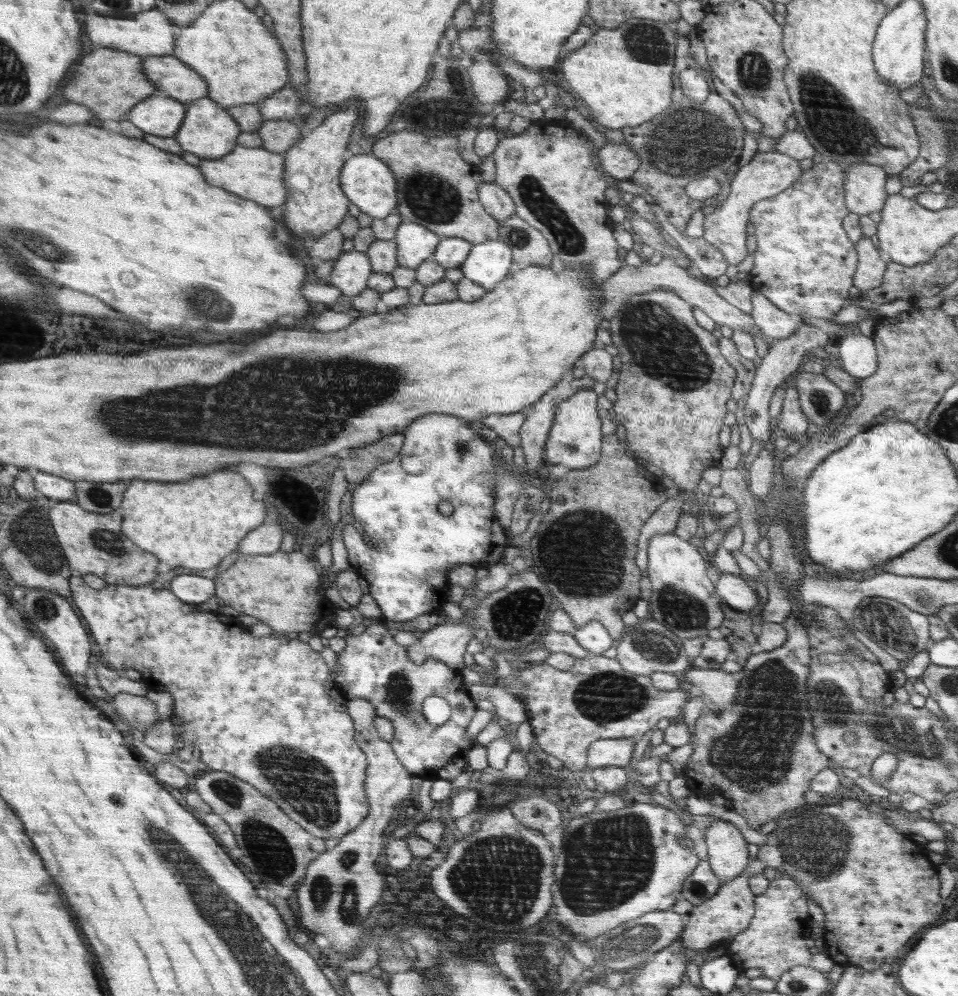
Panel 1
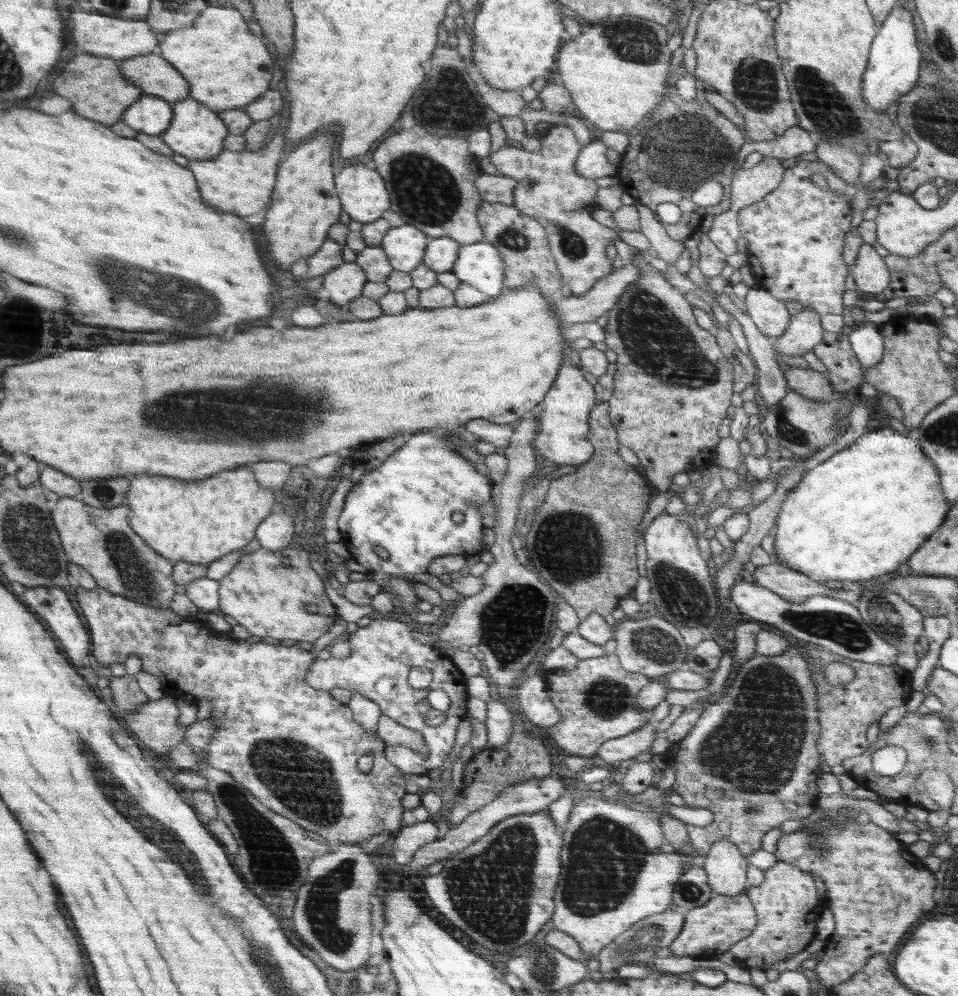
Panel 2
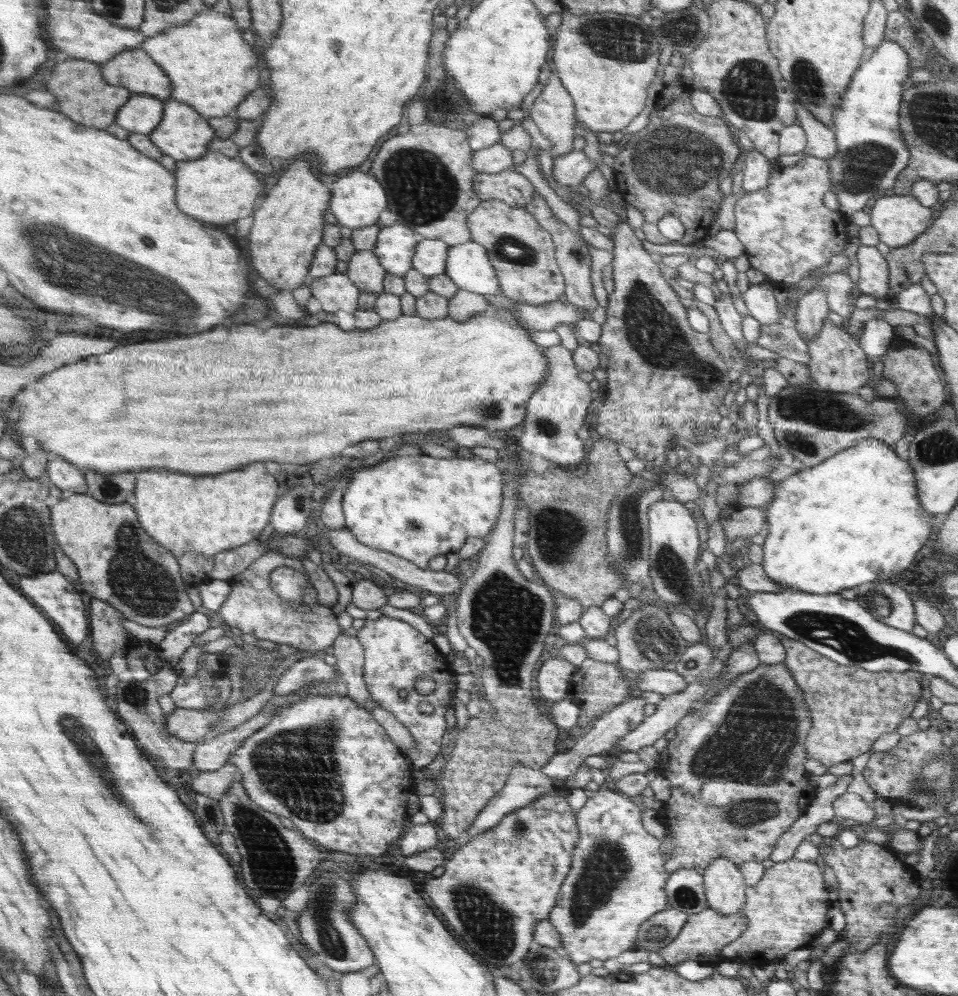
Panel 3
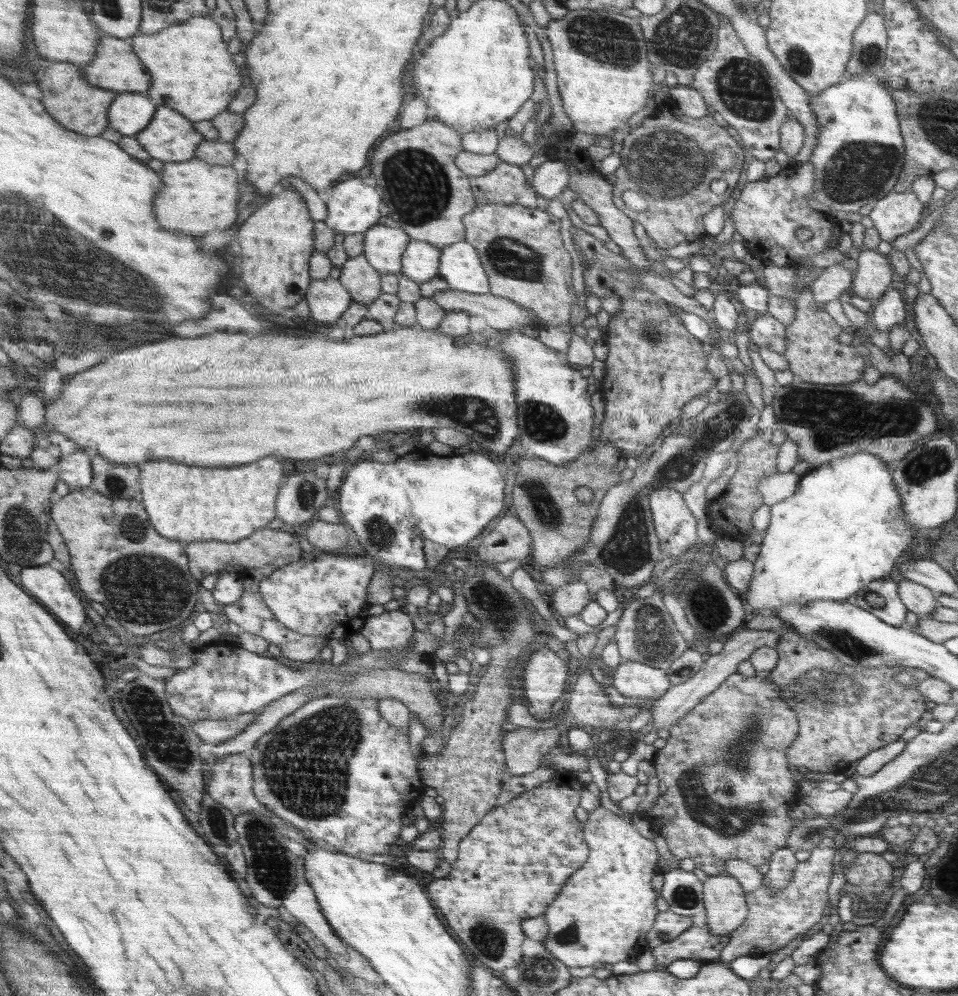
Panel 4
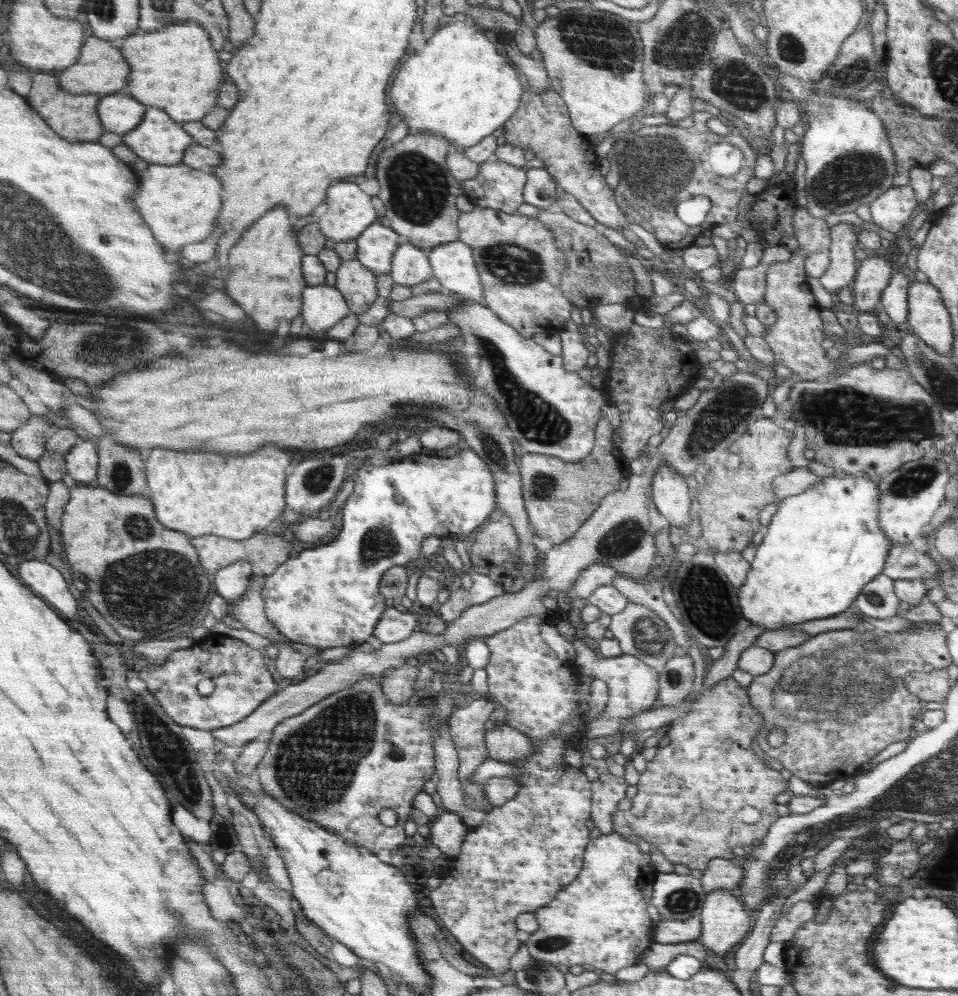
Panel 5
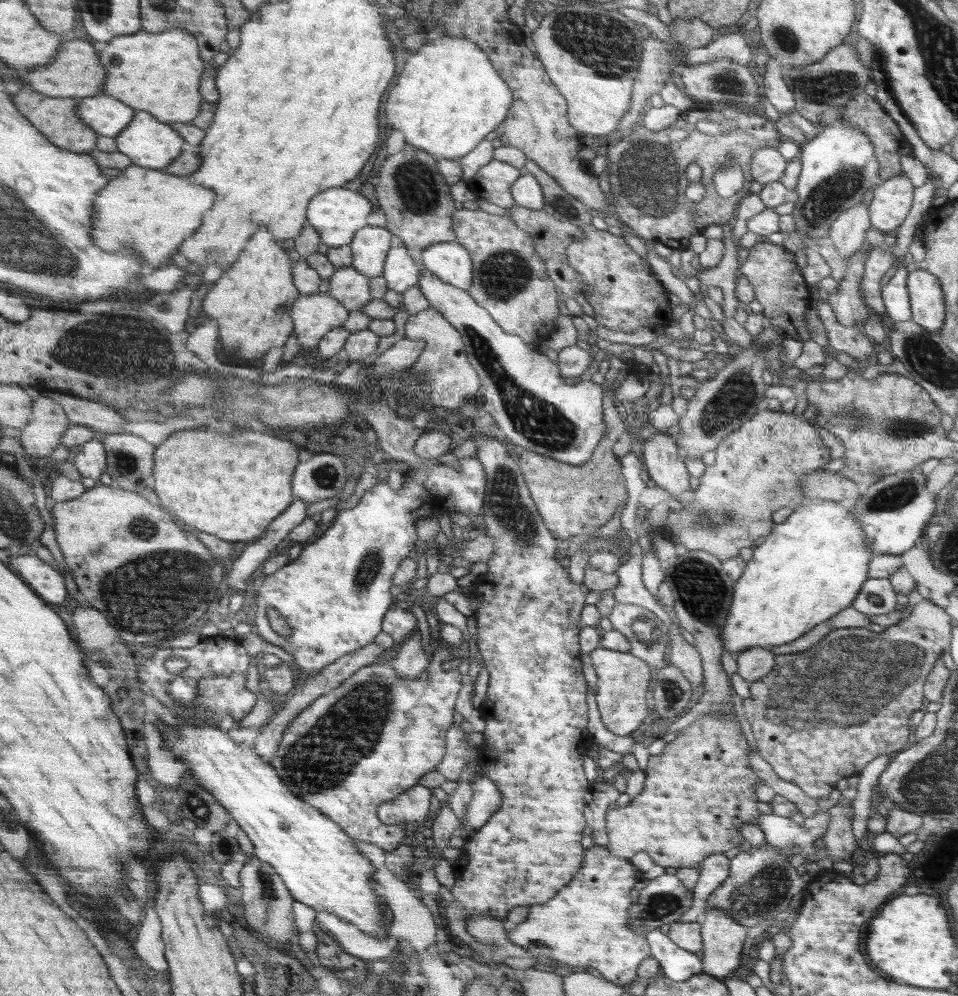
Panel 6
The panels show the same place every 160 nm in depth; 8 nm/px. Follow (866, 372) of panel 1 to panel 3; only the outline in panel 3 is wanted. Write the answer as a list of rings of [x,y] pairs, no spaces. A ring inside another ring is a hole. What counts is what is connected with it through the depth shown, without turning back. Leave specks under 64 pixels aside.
[[[874,317],[863,324],[858,339],[863,351],[868,353],[868,358],[876,362],[886,354],[896,336],[893,326],[887,320]]]

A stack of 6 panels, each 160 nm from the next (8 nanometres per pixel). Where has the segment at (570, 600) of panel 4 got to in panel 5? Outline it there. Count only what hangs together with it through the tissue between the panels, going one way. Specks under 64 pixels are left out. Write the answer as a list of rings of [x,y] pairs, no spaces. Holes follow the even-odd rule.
[[[601,562],[592,563],[577,576],[574,588],[568,595],[572,599],[580,598],[587,603],[594,590],[612,584],[612,579],[617,574],[611,566]]]

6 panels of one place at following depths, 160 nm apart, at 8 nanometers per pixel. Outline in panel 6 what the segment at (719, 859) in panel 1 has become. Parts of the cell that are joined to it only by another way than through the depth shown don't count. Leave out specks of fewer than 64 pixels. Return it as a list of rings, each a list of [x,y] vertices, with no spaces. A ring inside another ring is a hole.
[[[719,908],[706,909],[704,914],[706,919],[701,925],[702,973],[722,980],[740,966],[748,927]]]

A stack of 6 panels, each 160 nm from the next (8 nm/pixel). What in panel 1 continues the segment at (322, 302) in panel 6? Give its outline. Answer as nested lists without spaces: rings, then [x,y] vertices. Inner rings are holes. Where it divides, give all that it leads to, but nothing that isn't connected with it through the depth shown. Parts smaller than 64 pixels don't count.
[[[343,252],[333,264],[326,283],[340,289],[344,295],[353,298],[367,288],[368,279],[374,269],[366,252]]]

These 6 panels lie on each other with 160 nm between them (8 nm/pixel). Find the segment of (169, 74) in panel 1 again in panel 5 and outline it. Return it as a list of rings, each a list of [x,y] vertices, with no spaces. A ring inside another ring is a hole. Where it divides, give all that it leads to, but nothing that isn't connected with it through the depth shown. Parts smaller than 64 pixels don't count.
[[[91,36],[86,38],[78,60],[72,66],[59,71],[59,85],[70,93],[112,95],[123,91],[130,74],[131,65],[123,59],[122,49],[113,45],[113,41]]]

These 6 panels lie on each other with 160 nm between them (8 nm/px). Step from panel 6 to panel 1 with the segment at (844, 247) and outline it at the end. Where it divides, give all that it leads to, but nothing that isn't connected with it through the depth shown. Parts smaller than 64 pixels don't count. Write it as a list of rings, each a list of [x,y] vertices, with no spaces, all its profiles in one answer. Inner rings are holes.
[[[810,324],[800,325],[797,331],[794,331],[790,336],[783,339],[776,339],[769,346],[769,351],[765,357],[758,360],[755,377],[746,398],[746,405],[743,411],[744,424],[749,428],[753,441],[761,440],[763,442],[763,449],[770,449],[773,440],[772,430],[770,429],[771,416],[769,413],[769,404],[770,399],[774,396],[774,392],[778,390],[777,386],[786,384],[793,374],[801,370],[805,361],[805,352],[824,347],[829,337],[830,334],[822,331],[820,327]]]

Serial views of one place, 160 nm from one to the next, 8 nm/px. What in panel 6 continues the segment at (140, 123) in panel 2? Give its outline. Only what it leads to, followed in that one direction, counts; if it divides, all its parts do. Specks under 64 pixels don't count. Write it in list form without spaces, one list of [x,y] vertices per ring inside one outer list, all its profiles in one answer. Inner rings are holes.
[[[100,94],[78,100],[80,121],[98,136],[116,137],[135,119],[136,110],[111,96]]]

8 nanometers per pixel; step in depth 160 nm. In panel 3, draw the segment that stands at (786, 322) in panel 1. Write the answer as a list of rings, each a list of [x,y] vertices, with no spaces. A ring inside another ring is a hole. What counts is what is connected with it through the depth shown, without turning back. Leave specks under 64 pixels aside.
[[[750,284],[748,290],[741,294],[749,315],[758,320],[760,324],[770,324],[784,320],[784,314],[778,308],[778,302],[774,297],[774,289],[772,284]]]

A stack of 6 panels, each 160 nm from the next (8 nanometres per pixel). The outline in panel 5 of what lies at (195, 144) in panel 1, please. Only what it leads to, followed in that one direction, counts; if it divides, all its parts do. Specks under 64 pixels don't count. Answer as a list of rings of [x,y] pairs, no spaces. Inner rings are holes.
[[[148,107],[143,123],[124,135],[123,144],[150,164],[176,165],[195,138],[163,109]]]

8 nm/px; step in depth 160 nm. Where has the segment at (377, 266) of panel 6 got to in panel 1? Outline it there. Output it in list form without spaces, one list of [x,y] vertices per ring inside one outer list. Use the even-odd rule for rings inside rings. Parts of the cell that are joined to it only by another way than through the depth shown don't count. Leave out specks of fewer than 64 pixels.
[[[405,220],[396,229],[393,240],[397,246],[397,264],[415,269],[431,259],[442,237],[424,225]]]

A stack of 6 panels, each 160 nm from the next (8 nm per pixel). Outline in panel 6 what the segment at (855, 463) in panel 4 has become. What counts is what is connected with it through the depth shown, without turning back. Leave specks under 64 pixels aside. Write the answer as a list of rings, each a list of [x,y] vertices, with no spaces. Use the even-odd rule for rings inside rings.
[[[807,500],[798,506],[798,510],[795,508],[793,513],[782,524],[773,527],[771,535],[764,539],[764,544],[754,546],[752,560],[745,564],[741,577],[735,582],[732,606],[730,612],[728,612],[726,624],[720,631],[720,639],[724,646],[724,651],[728,651],[728,653],[736,656],[743,651],[748,651],[750,647],[760,646],[764,649],[772,649],[772,646],[792,643],[793,640],[800,639],[800,637],[812,631],[812,628],[815,628],[818,624],[827,623],[834,615],[837,615],[844,608],[850,607],[855,602],[856,596],[859,596],[864,584],[869,579],[867,572],[874,554],[865,544],[863,528],[860,526],[859,520],[856,520],[855,516],[851,515],[853,506],[854,501]]]

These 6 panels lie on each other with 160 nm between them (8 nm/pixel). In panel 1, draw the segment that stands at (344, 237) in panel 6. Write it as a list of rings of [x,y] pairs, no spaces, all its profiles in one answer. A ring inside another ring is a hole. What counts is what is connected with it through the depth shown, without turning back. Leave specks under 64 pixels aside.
[[[357,154],[348,158],[344,164],[343,174],[339,177],[342,182],[343,192],[346,193],[348,200],[356,204],[360,212],[376,218],[386,218],[394,206],[396,206],[396,179],[392,175],[390,167],[384,161],[373,154]]]

